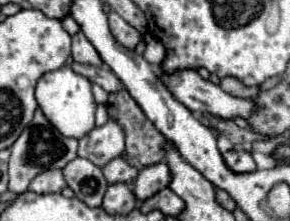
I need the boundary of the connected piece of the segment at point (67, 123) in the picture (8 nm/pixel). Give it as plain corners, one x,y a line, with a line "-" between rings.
63,66
59,70
47,72
39,78
37,88
35,88
35,98
39,108
43,110
45,118
65,136
69,138
83,138
89,130
95,128
95,100
91,94
91,82
75,74
69,66

